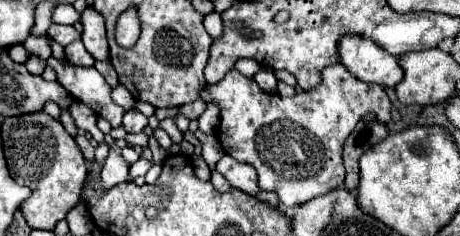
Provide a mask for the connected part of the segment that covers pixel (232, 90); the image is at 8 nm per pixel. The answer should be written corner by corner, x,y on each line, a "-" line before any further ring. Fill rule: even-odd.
341,63
323,69
321,85
292,97
261,91
237,69
231,69
219,83
207,85
201,97
215,101
221,109
217,137
225,153
255,167
261,191
277,193
287,209
343,185
343,143
361,115
372,112
384,124
391,121
391,101
385,89
359,81

